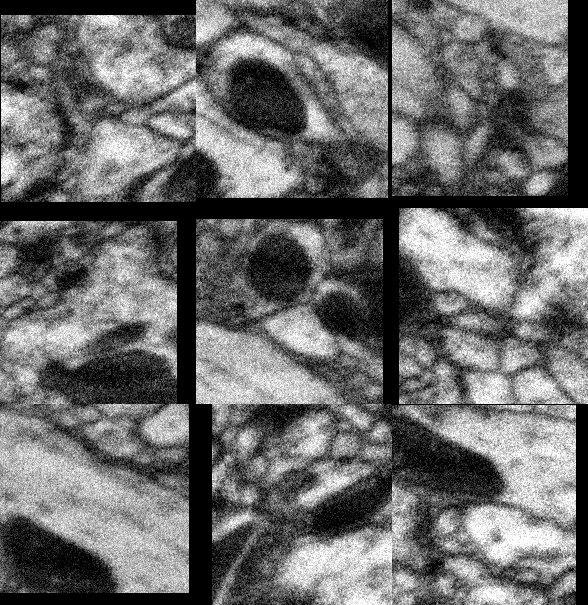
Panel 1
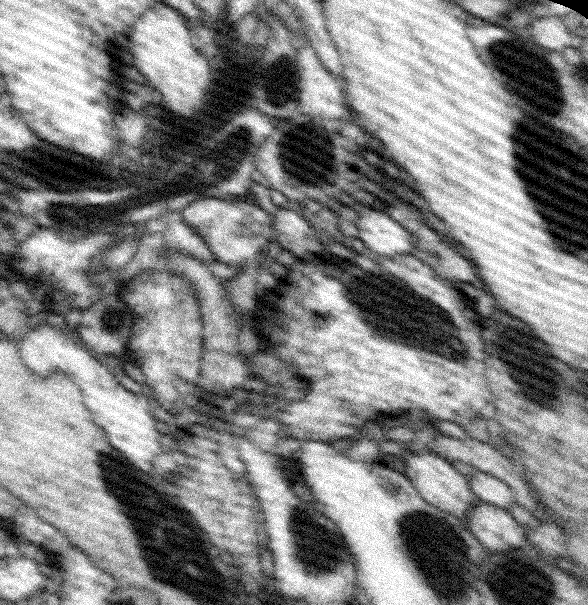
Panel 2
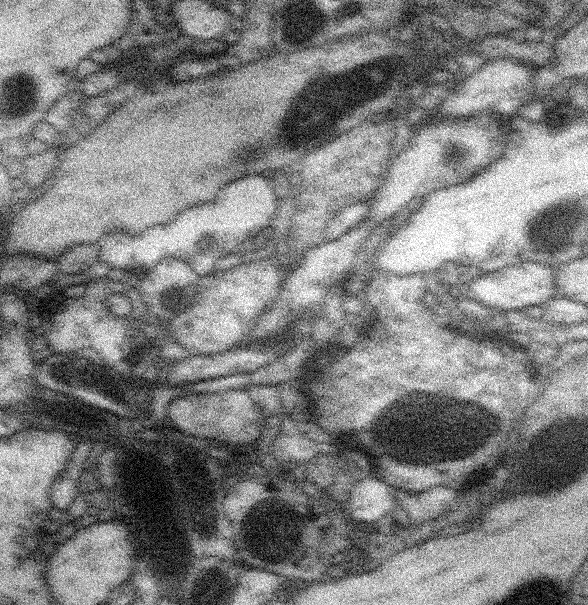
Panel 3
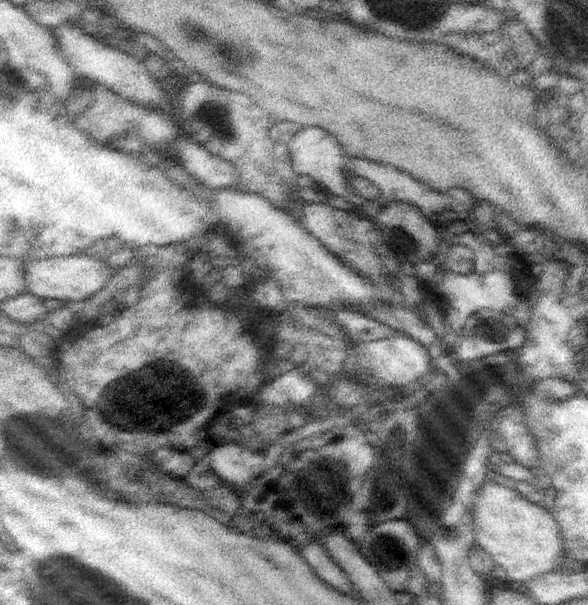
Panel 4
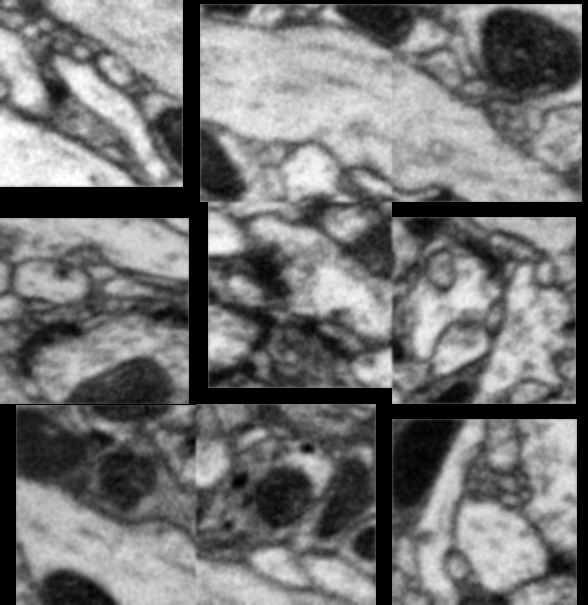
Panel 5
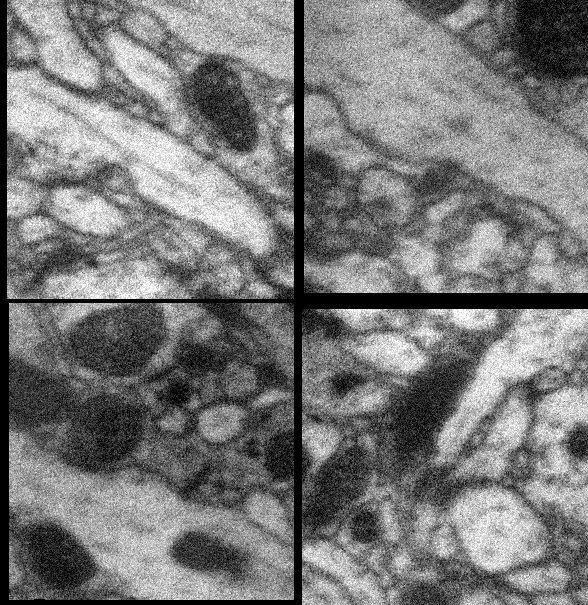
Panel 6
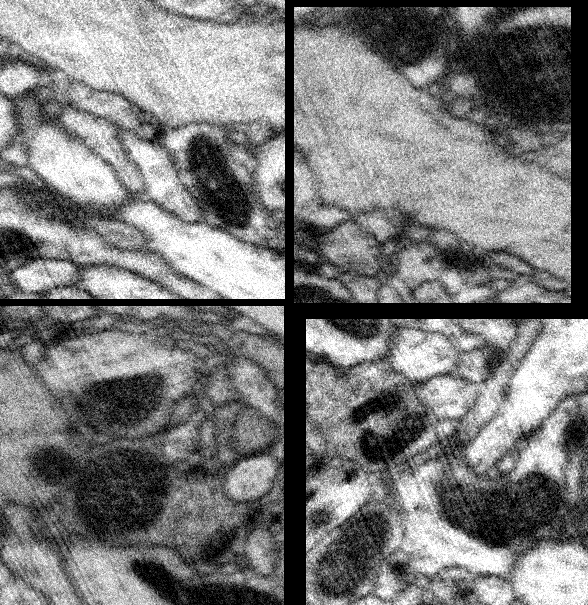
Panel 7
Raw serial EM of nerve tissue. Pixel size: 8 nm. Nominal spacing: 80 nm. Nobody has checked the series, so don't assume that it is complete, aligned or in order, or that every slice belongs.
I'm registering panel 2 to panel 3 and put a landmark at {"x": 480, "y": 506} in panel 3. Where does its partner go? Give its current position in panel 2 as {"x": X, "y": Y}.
{"x": 479, "y": 279}

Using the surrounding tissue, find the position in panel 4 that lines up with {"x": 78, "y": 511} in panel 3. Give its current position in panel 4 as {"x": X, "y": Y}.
{"x": 510, "y": 468}

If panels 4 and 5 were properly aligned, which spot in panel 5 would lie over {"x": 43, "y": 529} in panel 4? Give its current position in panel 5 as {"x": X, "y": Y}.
{"x": 45, "y": 533}

